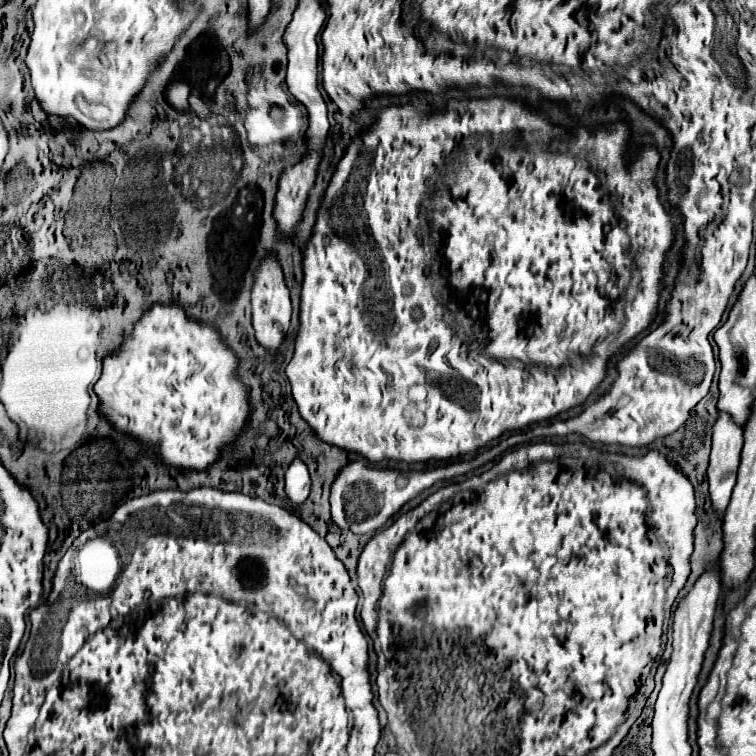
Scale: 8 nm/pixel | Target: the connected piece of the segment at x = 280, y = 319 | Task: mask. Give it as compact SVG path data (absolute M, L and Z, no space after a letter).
M268 256L260 262L260 266L256 270L256 282L252 288L252 326L254 326L256 342L262 348L266 348L268 352L276 354L288 332L290 314L292 314L292 306L290 306L290 296L288 296L288 288L284 284L280 262L274 256Z

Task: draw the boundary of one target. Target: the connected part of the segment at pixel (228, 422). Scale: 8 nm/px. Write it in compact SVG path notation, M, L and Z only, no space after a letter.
M154 304L140 322L136 322L132 334L122 340L118 354L104 358L104 372L96 384L96 394L102 400L100 414L106 416L114 428L140 438L152 446L162 462L206 470L222 448L222 444L234 442L242 428L248 424L250 406L244 384L236 374L236 356L222 346L216 328L202 326L186 318L184 310L176 304Z

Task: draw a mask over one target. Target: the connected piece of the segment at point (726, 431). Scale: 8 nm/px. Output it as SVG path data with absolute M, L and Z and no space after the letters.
M720 412L714 434L712 434L712 454L708 466L708 484L710 484L710 500L716 516L722 516L732 488L736 484L736 464L740 464L740 448L744 442L744 434L728 416Z

